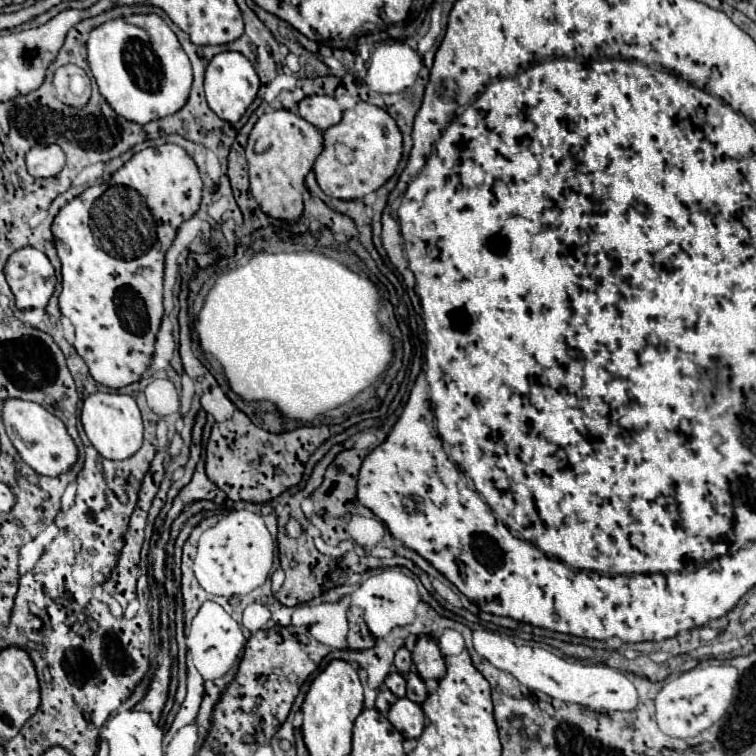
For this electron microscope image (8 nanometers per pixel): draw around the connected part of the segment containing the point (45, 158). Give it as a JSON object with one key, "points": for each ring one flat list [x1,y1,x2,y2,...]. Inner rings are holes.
{"points":[[33,146,25,158,27,170,35,178,57,176,65,166,65,152,57,146]]}

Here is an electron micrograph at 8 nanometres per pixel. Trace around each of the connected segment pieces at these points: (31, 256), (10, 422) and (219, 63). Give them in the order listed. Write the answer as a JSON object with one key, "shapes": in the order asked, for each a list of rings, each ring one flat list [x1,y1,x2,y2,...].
{"shapes":[[[25,246,9,256,5,276,19,310,45,308,57,284,49,258,31,246]],[[5,400,3,406,3,424,7,430,9,440,13,442,13,446,17,448,21,460,25,464,29,464,37,474,41,476,59,476,65,474,73,468,73,464,77,462,77,446,73,442,73,438,69,436,65,424,53,416,51,412,47,412,41,404,35,402,25,402,25,400]],[[221,52,217,54,205,72,205,96,209,108,225,122,237,122,249,104,255,100,259,90,259,76,251,62,239,52]]]}

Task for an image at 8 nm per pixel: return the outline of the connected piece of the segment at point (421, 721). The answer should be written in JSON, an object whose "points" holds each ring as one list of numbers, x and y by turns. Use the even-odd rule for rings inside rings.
{"points":[[399,698,391,706,387,718,403,738,419,738,425,726,425,714,421,706,409,698]]}

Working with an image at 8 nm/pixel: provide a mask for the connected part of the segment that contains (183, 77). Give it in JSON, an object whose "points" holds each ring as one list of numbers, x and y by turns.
{"points":[[135,14,97,26,87,40,87,62,101,96,129,122,145,124,175,114,189,98,191,62,173,30,157,14]]}

